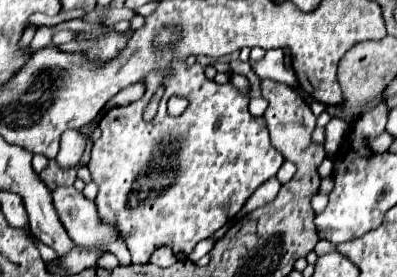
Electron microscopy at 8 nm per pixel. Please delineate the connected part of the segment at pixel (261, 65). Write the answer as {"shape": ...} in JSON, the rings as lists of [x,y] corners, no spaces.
{"shape":[[[269,50],[259,62],[251,62],[251,68],[259,78],[271,78],[289,84],[291,88],[297,86],[295,72],[287,72],[283,64],[283,50]]]}

